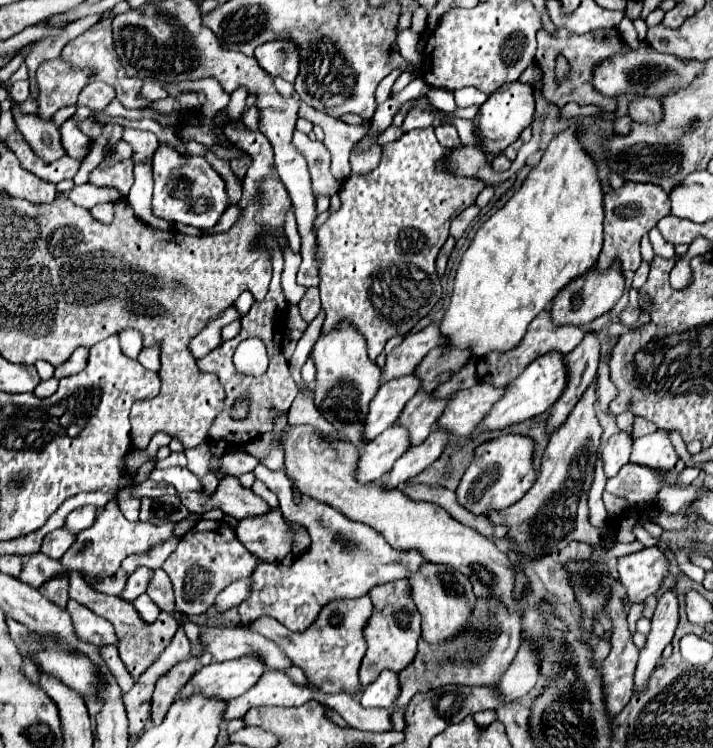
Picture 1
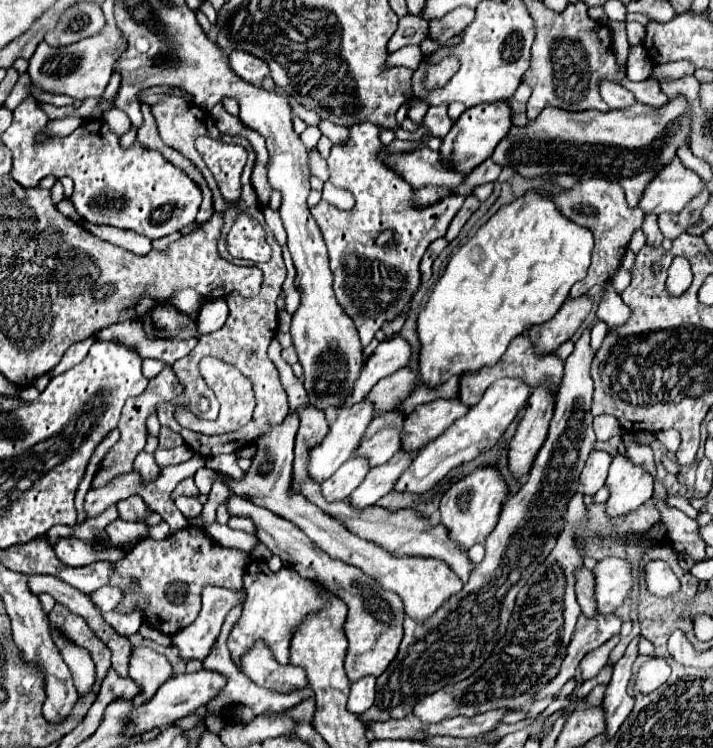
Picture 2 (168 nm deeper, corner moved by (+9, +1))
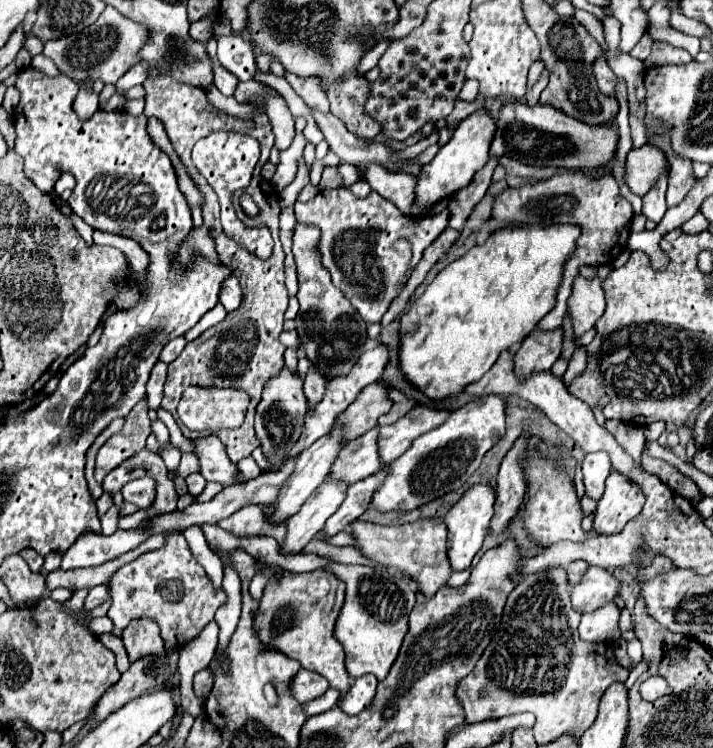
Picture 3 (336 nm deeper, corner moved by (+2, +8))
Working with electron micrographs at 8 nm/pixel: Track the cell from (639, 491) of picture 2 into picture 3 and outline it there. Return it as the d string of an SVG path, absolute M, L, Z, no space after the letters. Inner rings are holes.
M612 472L594 512L594 530L598 534L618 534L628 520L642 512L644 500L630 480L622 480L618 472Z

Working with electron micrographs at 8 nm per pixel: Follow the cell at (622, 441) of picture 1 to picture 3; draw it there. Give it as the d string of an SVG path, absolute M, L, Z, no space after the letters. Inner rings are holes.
M606 452L586 454L582 462L582 472L584 472L586 496L590 496L592 500L600 500L604 492L604 482L610 474L610 458L606 456Z

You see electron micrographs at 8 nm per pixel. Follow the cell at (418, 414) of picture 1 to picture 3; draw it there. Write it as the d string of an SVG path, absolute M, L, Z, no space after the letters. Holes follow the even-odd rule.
M372 428L366 434L362 434L360 438L346 444L330 468L328 480L340 480L350 486L358 480L364 480L364 478L376 474L382 468L376 436L378 436L378 432Z

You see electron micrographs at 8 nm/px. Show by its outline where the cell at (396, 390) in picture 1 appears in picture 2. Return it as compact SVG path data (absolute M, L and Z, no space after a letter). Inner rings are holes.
M363 399L351 407L341 409L337 419L331 423L331 429L329 429L327 437L323 439L323 443L311 451L311 461L309 461L309 469L307 469L311 473L311 477L317 481L329 479L347 459L351 459L373 419L375 419L375 405L369 399Z

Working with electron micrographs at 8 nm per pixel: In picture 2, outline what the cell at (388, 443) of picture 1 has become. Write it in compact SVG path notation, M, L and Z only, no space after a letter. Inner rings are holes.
M357 455L355 459L349 459L347 463L343 463L343 467L339 467L339 471L335 471L335 475L331 475L331 479L325 479L321 483L323 495L329 501L339 501L339 499L347 499L365 479L365 475L369 473L369 459Z

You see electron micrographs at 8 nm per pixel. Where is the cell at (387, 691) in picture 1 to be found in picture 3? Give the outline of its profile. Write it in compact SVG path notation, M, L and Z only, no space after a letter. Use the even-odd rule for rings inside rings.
M370 674L356 678L354 684L352 684L352 688L338 702L338 708L344 714L350 714L350 716L362 712L366 708L366 704L370 704L370 700L374 698L376 684L378 684L378 680L374 680L374 676L370 676Z

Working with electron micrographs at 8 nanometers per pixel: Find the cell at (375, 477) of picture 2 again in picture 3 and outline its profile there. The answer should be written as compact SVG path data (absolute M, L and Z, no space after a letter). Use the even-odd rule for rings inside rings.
M382 470L376 476L368 476L366 480L352 484L346 490L346 498L344 498L342 506L326 520L326 524L322 528L324 538L332 538L334 534L342 532L350 522L358 520L358 516L364 514L364 510L370 504L370 496L374 494L374 488L378 488L378 480L382 480Z

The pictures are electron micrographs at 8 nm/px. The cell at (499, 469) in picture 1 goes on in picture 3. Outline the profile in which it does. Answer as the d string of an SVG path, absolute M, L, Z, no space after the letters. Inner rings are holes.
M474 484L444 516L448 526L448 560L452 570L466 570L474 554L482 548L484 536L490 532L490 518L494 516L494 488L490 484Z

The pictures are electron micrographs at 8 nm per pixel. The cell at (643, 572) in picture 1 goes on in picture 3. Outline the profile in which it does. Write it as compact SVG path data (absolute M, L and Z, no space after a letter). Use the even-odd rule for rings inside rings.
M590 566L582 580L570 590L570 602L572 608L580 614L592 612L602 608L602 604L612 602L612 598L618 594L620 582L604 568Z

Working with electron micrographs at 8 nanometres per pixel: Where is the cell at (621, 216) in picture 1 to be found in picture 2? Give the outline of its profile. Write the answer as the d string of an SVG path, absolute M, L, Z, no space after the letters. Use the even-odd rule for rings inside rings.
M581 179L579 185L575 185L573 189L561 191L555 195L555 203L559 205L559 209L563 211L563 215L567 215L571 221L575 219L575 223L585 225L593 231L595 235L595 251L593 251L593 259L591 259L591 267L585 279L581 279L579 283L575 283L575 287L571 289L571 295L583 295L587 293L593 285L597 283L605 283L611 281L613 275L617 273L621 259L625 255L625 249L631 241L631 235L643 225L645 213L639 207L629 207L627 199L625 199L625 191L621 185L609 181L609 179Z

